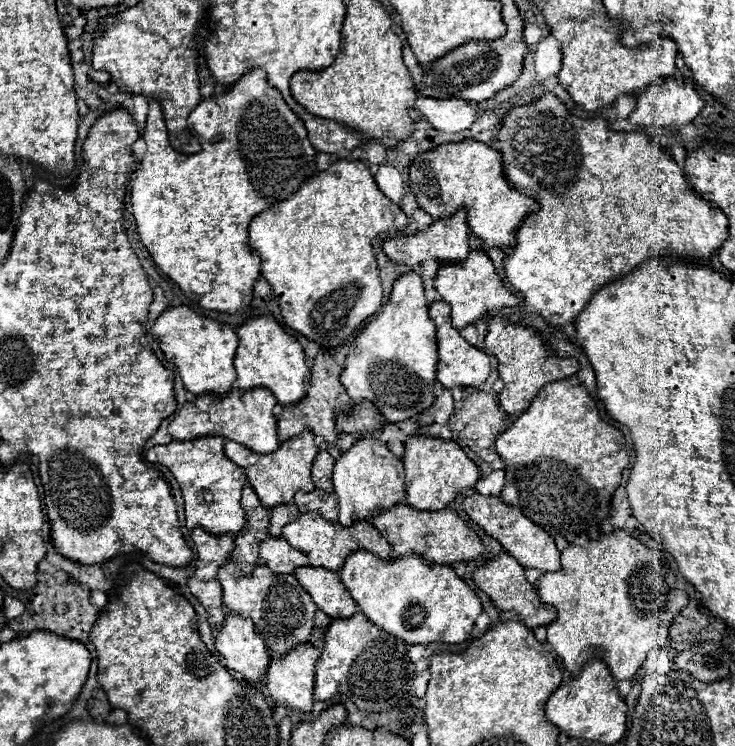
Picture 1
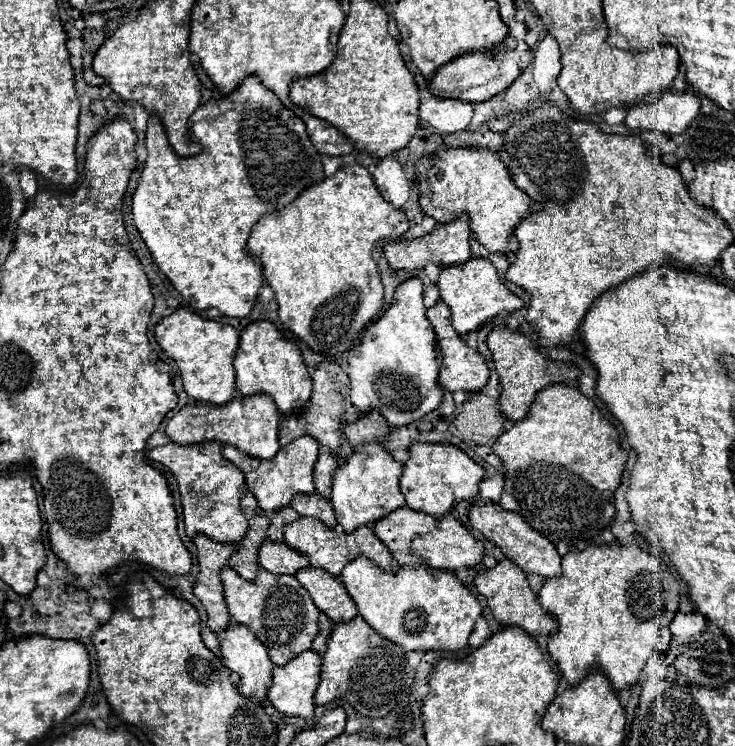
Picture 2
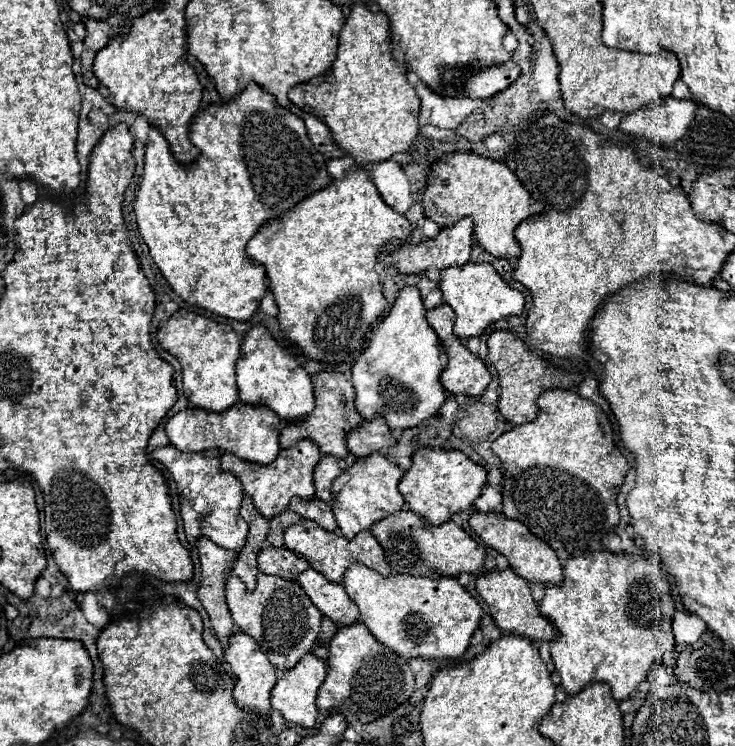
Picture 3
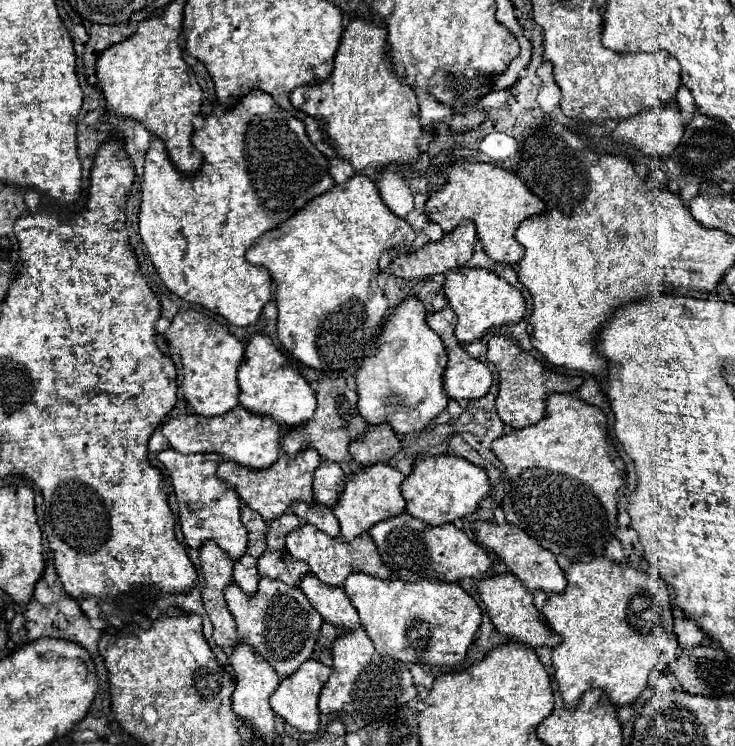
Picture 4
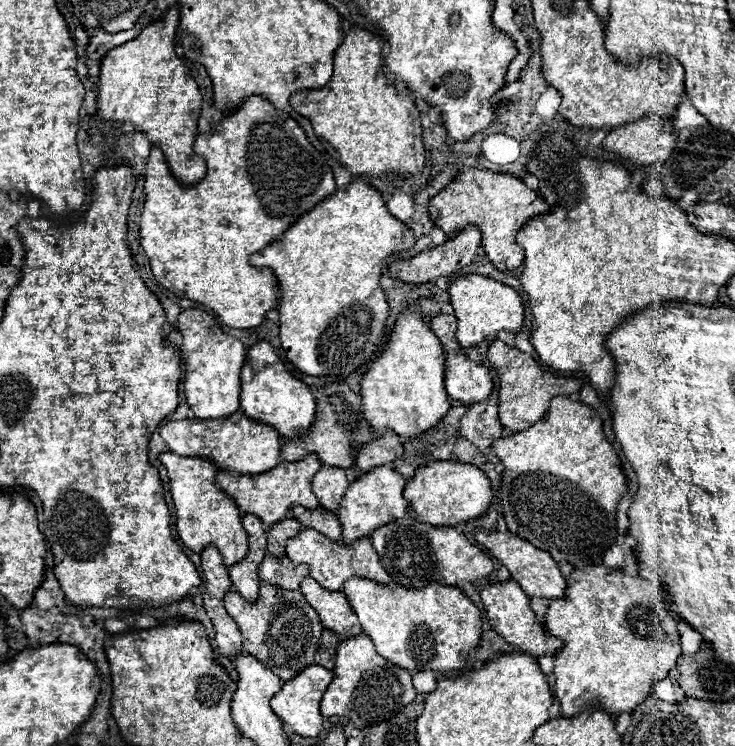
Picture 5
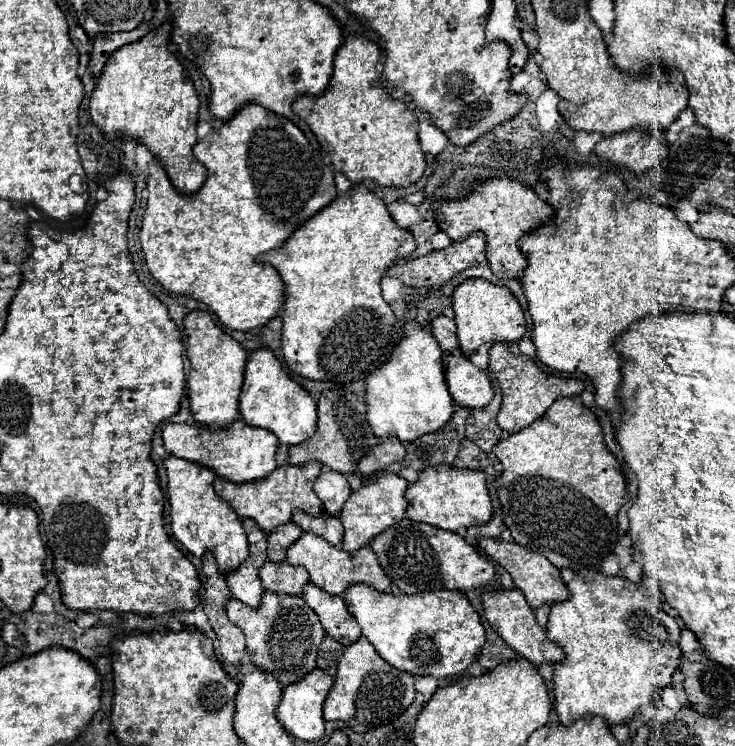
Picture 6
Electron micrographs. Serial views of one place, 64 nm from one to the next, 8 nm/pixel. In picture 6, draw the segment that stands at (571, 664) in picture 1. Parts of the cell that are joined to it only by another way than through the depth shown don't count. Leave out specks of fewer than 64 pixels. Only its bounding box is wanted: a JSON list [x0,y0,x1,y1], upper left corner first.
[546,570,680,724]

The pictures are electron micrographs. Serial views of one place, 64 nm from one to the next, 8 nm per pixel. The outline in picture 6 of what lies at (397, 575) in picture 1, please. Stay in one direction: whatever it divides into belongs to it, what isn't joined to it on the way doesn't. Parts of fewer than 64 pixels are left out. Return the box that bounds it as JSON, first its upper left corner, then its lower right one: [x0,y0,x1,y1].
[344,584,484,678]

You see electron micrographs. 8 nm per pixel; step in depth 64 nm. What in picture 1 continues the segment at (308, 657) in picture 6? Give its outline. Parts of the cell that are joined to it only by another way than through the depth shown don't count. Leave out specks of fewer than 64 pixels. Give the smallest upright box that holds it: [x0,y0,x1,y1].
[218,562,318,654]

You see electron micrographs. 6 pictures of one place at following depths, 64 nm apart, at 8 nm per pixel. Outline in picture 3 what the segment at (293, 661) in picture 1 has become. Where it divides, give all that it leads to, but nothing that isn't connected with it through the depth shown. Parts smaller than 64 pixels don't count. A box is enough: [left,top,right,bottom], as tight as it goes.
[270,652,326,728]

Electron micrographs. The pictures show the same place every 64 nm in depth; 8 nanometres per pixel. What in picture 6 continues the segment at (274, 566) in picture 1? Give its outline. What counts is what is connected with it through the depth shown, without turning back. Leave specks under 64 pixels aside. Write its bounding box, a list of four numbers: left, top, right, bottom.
[260,562,310,594]

